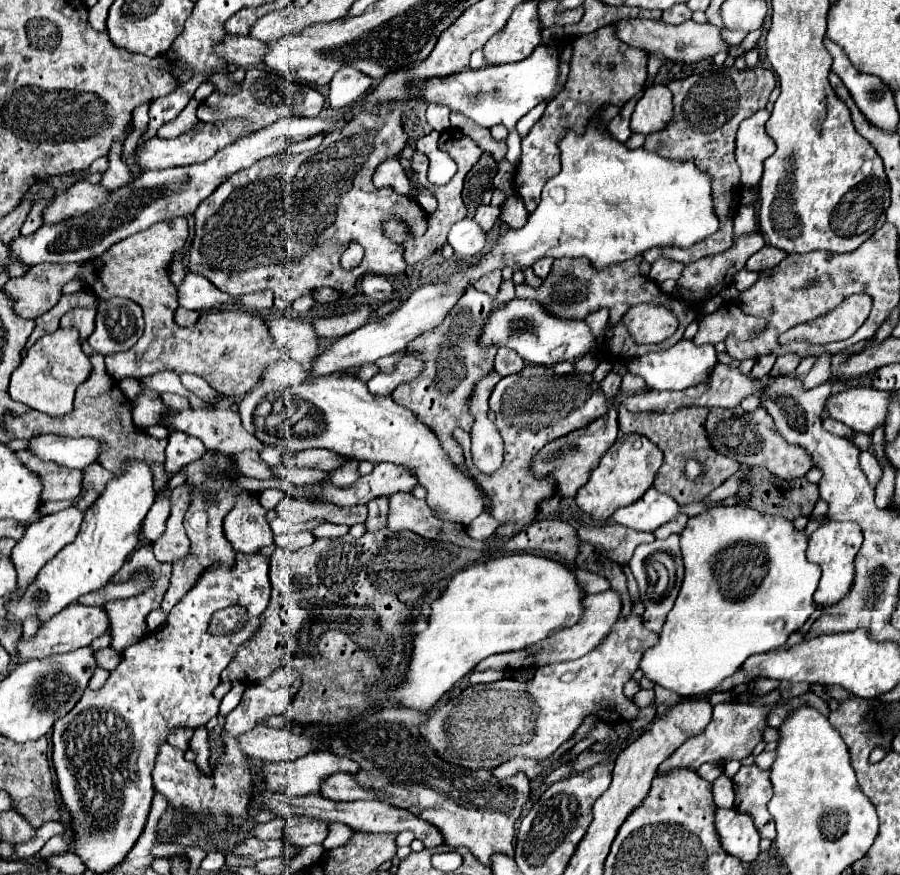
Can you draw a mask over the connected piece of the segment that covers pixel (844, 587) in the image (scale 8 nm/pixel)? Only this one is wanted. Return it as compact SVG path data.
M824 522L818 530L812 532L808 540L806 558L810 562L820 564L822 568L822 578L814 594L818 606L830 606L848 594L854 580L854 556L860 550L860 546L862 546L862 530L856 522Z

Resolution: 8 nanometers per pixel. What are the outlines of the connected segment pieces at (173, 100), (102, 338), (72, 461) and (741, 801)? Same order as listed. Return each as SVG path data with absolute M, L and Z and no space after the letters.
M208 72L197 74L184 86L181 86L168 96L153 101L149 109L149 124L146 139L156 136L158 129L165 123L173 120L183 110L188 100L193 97L196 89L208 77Z
M110 298L98 306L96 330L88 338L88 344L106 356L134 346L142 336L142 330L142 308L126 298Z
M34 436L30 438L30 452L46 462L56 462L68 468L86 468L98 462L104 444L96 438L62 438L62 436Z
M756 764L752 766L742 766L734 778L734 806L750 814L754 820L754 826L762 838L774 840L776 830L774 830L774 820L770 812L766 810L768 800L772 798L772 782L770 782L770 770L762 770Z

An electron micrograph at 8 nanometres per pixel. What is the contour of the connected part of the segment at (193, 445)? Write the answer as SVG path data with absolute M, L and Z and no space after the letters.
M178 430L170 432L168 448L166 448L166 472L176 472L182 466L186 466L190 460L198 460L206 452L206 446L202 440L182 434Z

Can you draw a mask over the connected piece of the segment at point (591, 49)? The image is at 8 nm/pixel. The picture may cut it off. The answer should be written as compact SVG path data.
M614 24L580 38L580 48L574 48L574 56L570 60L570 82L566 82L562 94L558 94L548 104L542 118L532 126L530 134L522 138L522 158L516 168L514 188L518 196L524 200L528 212L534 212L538 208L542 186L560 172L558 142L568 132L582 136L586 124L594 118L596 110L600 110L602 106L612 104L620 108L628 100L638 96L648 78L646 64L648 54L640 48L626 46L626 42L622 42L616 36Z

